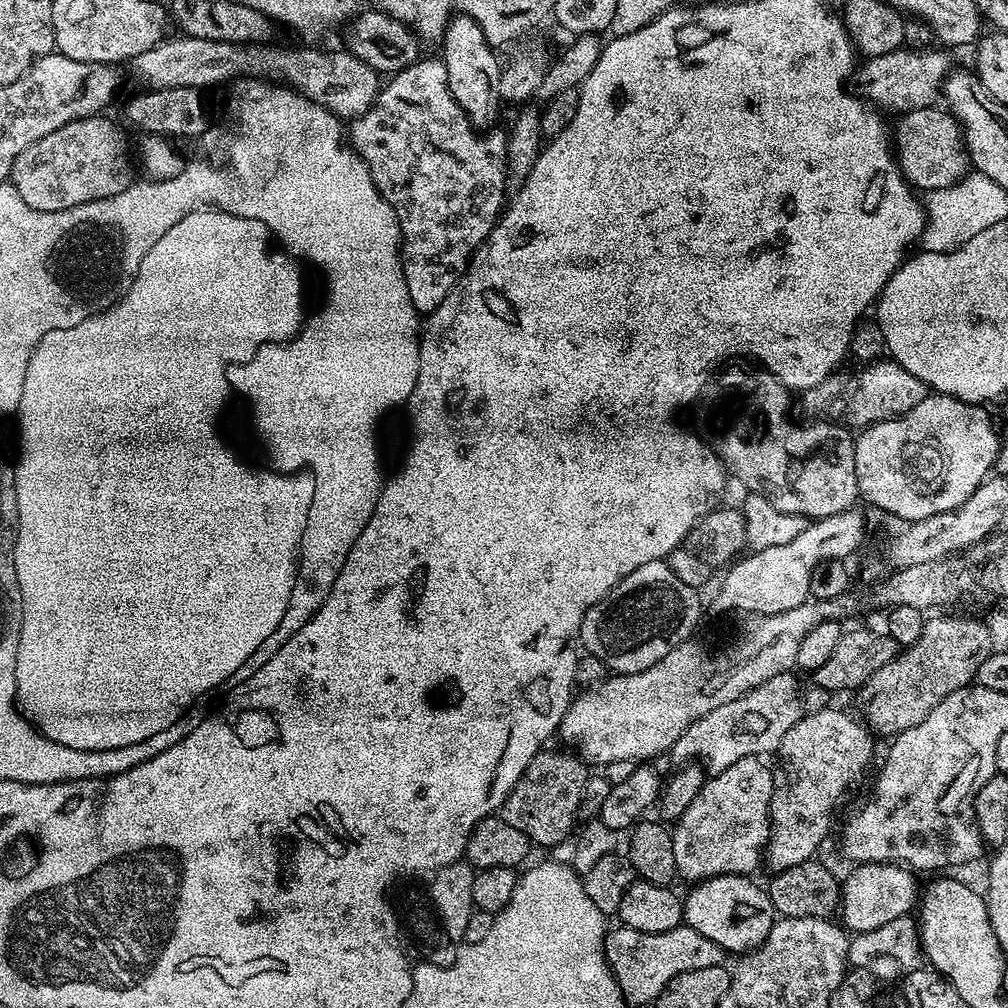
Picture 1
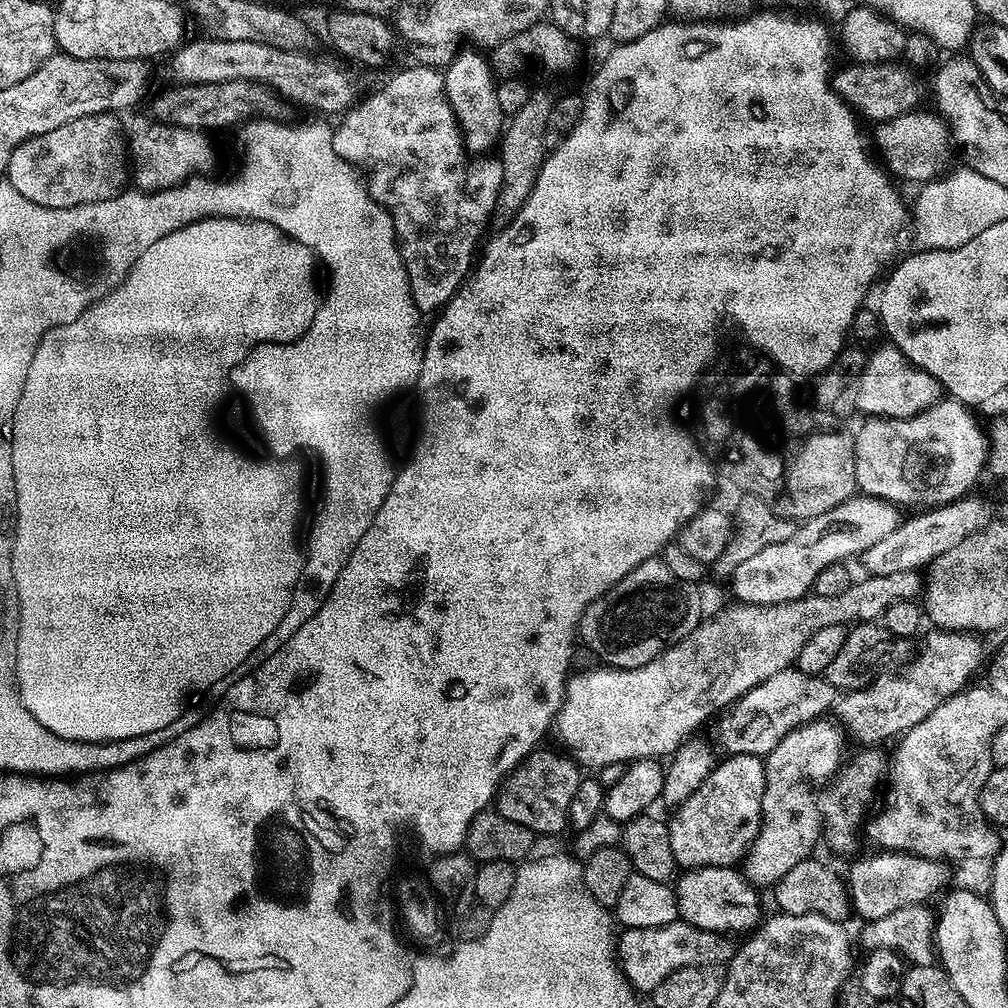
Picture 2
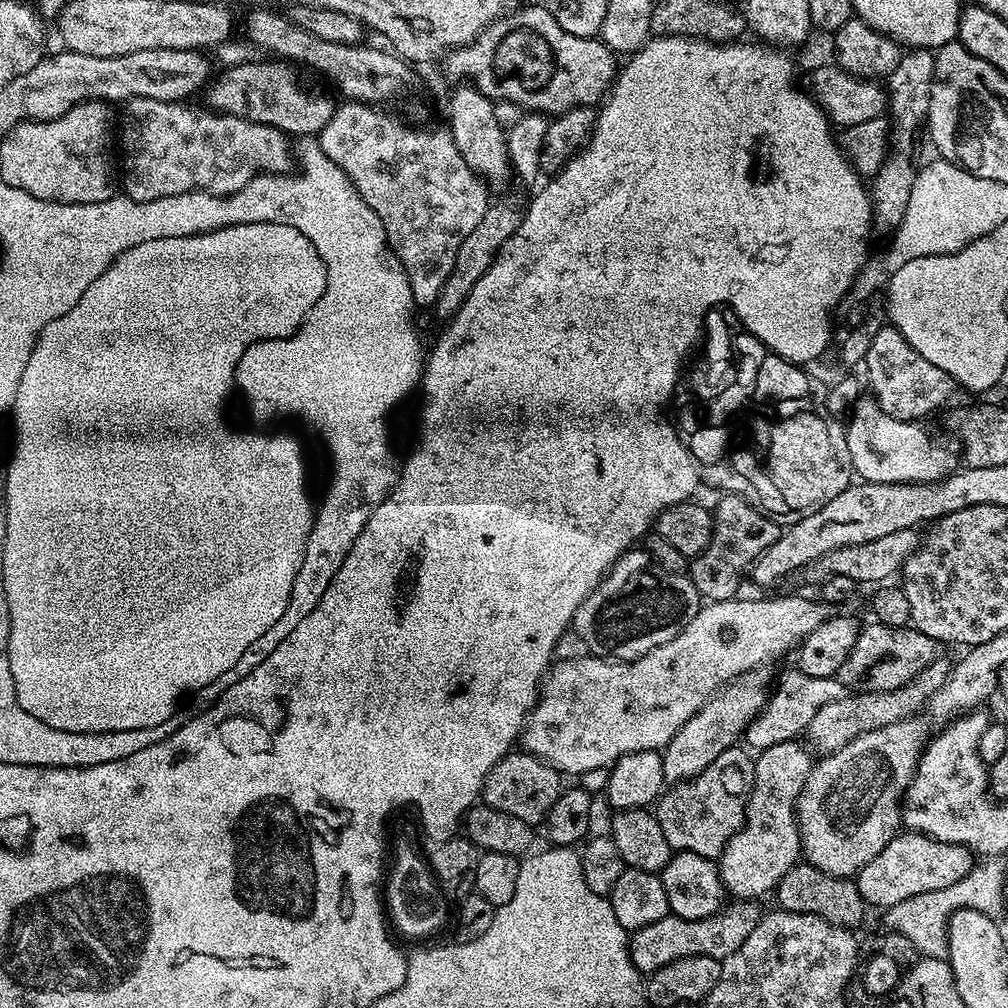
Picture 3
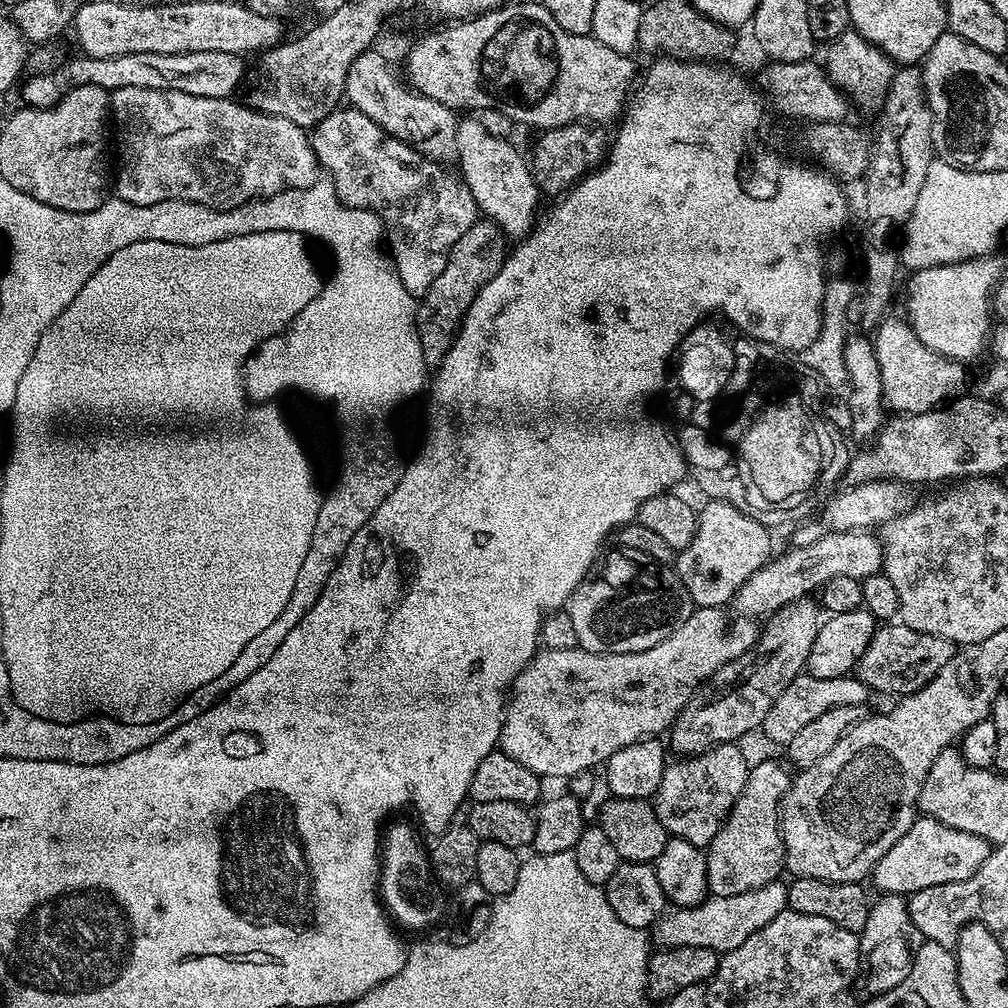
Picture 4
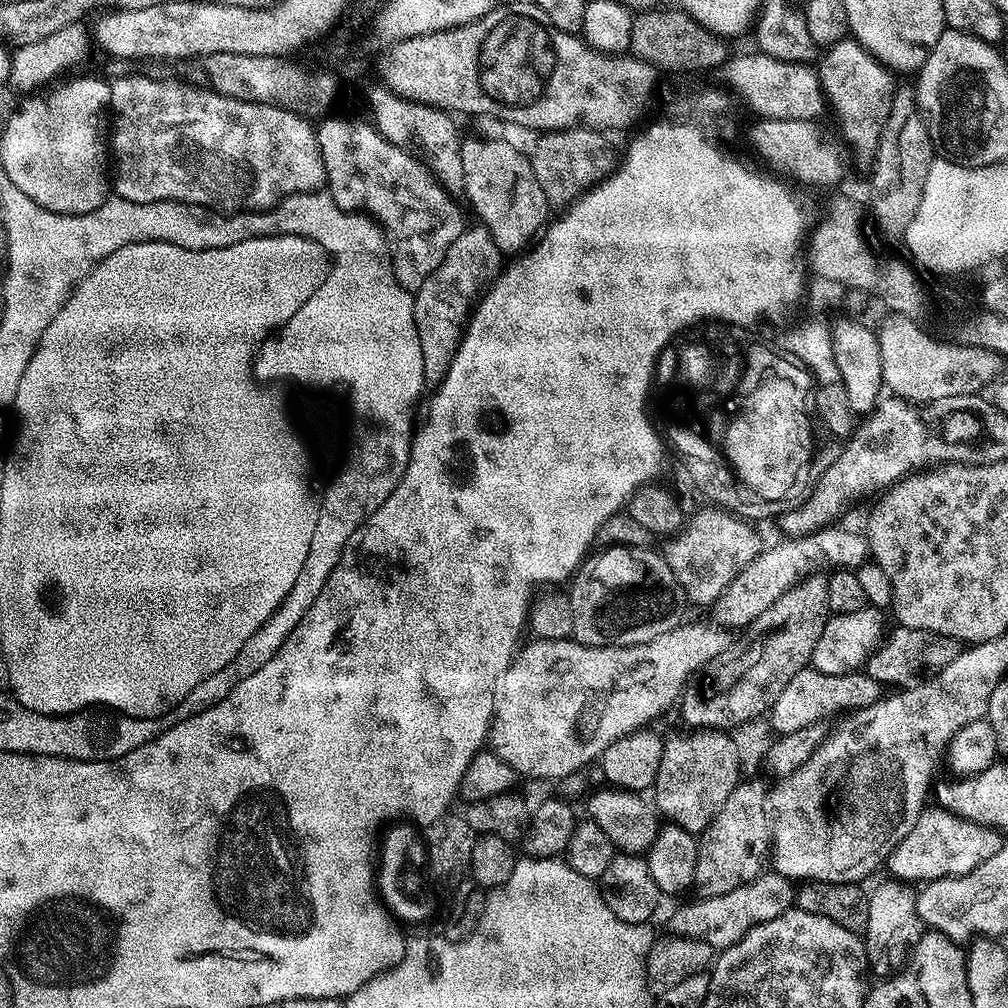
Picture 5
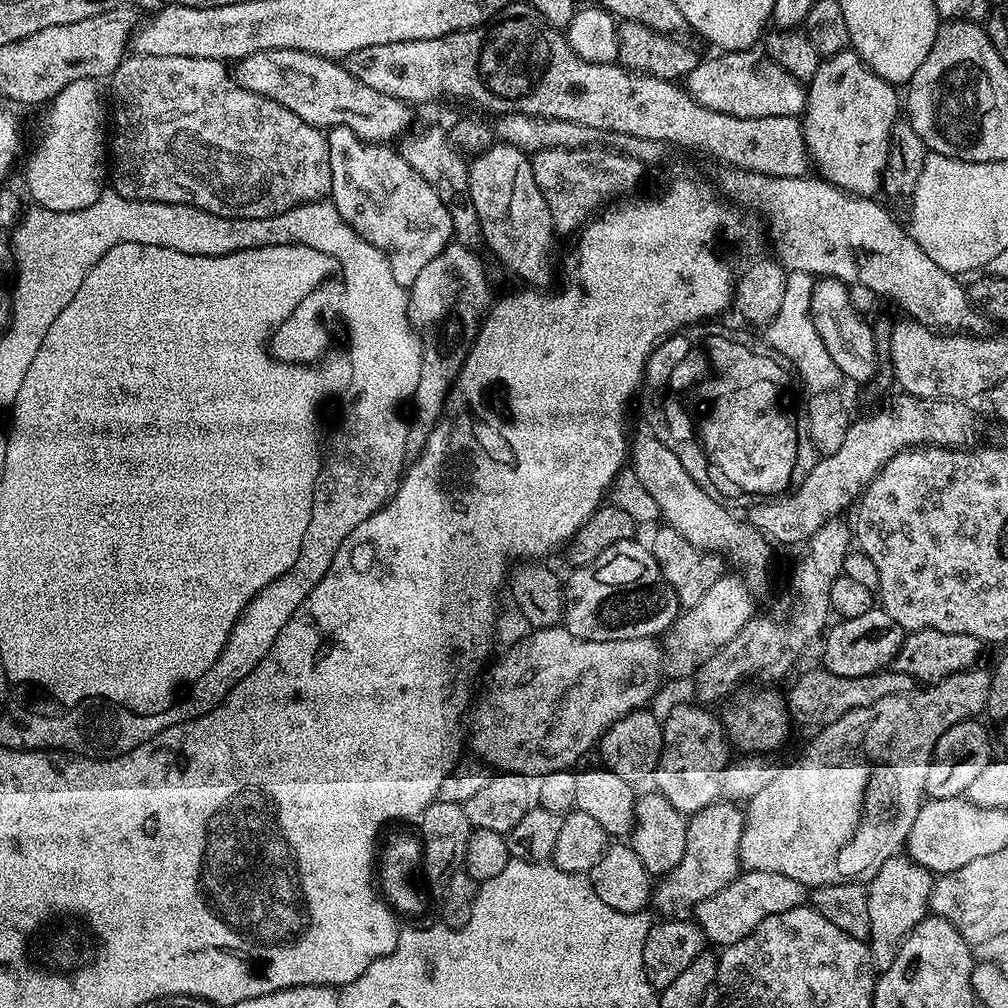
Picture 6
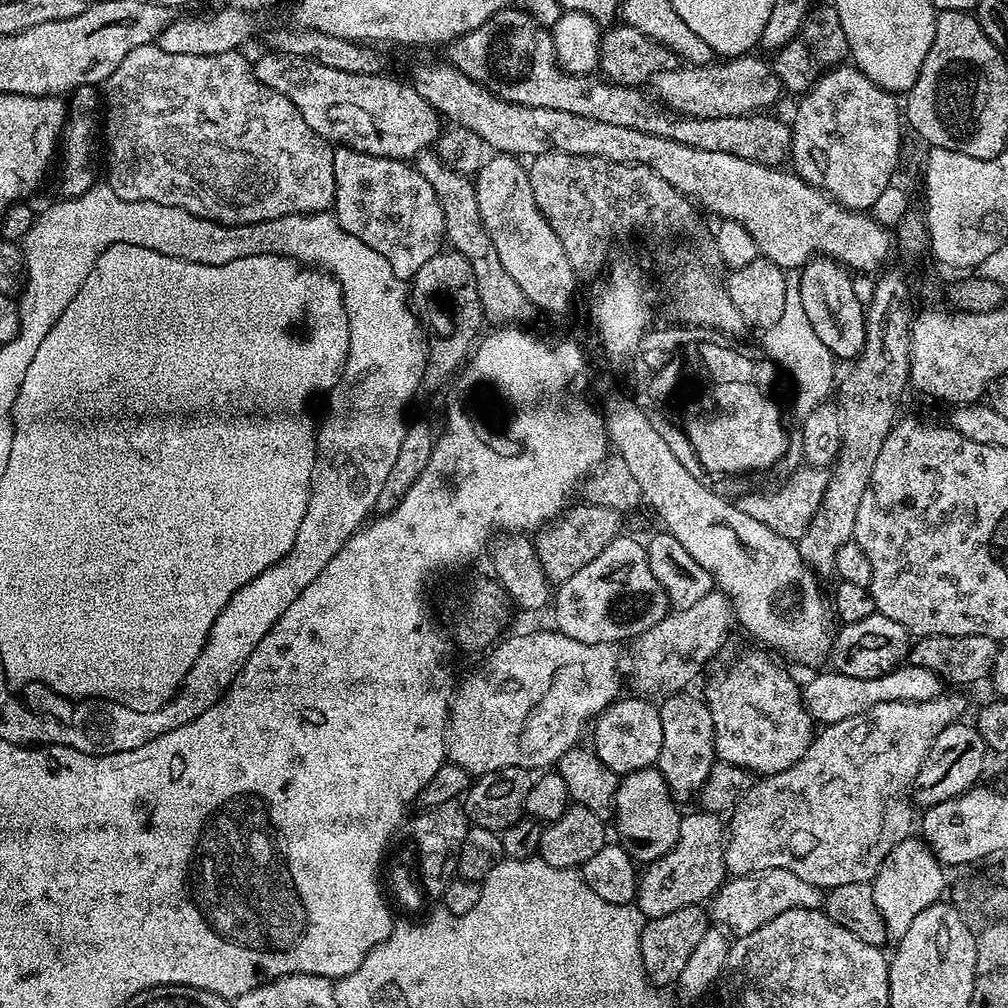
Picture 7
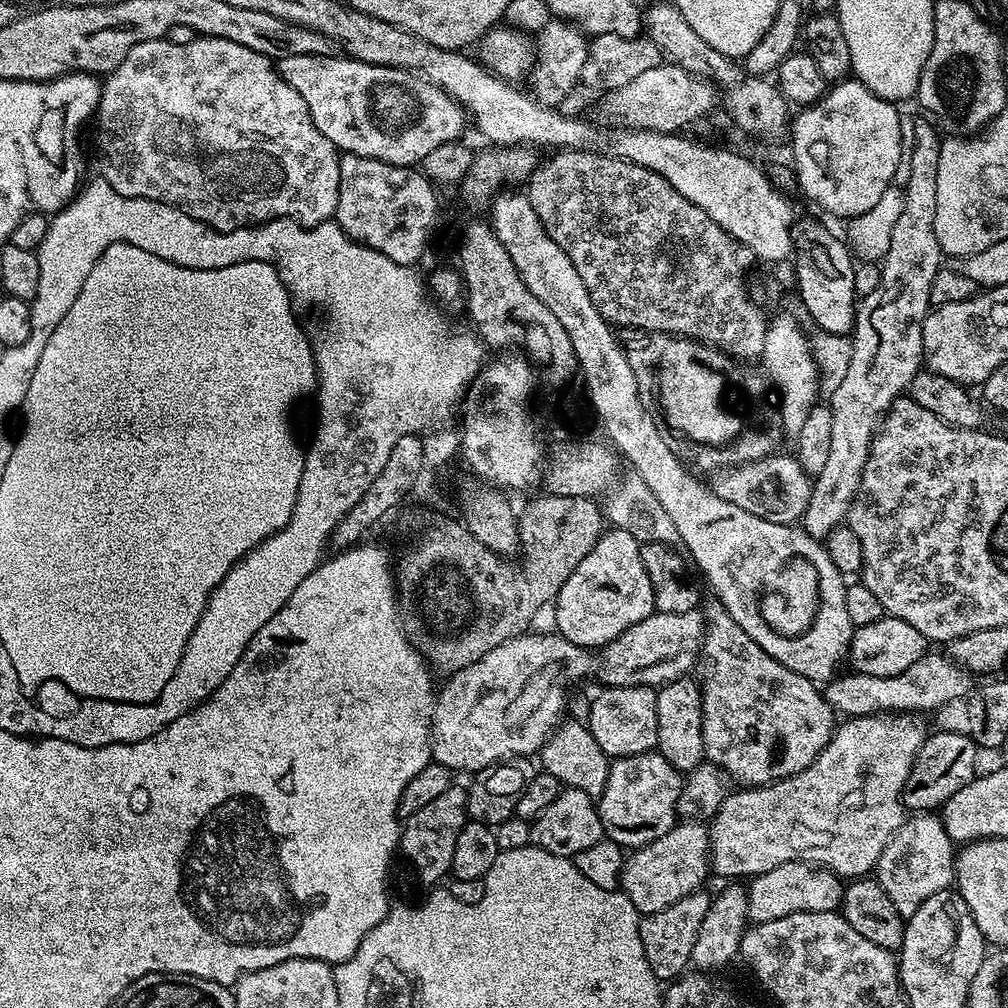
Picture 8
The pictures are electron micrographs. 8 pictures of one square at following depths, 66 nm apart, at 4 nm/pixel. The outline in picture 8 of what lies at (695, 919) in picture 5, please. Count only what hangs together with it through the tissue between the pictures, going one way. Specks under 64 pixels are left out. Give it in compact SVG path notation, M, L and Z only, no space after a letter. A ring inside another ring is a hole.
M791 860L760 876L751 877L747 885L748 918L753 925L770 922L774 918L786 918L786 914L799 912L834 912L844 896L845 881L827 868L813 866L802 860Z

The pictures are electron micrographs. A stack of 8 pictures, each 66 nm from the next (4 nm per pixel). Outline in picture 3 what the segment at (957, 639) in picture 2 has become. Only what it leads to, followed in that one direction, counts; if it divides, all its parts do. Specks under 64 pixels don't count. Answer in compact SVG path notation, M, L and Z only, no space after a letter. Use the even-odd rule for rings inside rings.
M944 658L935 660L909 684L893 692L852 692L830 702L827 706L822 706L822 710L818 710L814 718L810 718L810 726L806 733L807 747L817 757L823 758L842 750L842 746L854 742L854 738L870 730L882 730L894 722L917 715L927 705L931 696L948 680L950 664L946 660Z

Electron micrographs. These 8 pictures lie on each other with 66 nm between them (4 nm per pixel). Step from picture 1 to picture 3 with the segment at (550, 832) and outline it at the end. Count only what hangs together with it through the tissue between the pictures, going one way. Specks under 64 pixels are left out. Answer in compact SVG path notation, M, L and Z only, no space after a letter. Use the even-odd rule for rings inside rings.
M513 750L501 758L486 774L482 802L494 810L502 810L506 814L514 814L514 818L522 818L522 822L536 826L547 817L550 806L559 798L562 791L561 773L555 768L539 760L523 750Z

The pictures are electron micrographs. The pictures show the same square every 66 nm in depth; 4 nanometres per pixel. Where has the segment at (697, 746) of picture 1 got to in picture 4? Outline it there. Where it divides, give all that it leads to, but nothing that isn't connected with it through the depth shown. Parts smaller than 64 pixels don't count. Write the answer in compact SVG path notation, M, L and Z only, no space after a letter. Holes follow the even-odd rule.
M801 674L790 682L778 694L778 702L770 706L770 714L766 714L762 725L762 732L765 732L774 743L780 746L787 746L790 738L798 734L814 718L826 714L826 710L834 710L834 706L864 706L870 697L870 689L855 675L839 676L838 678L814 678L807 674Z

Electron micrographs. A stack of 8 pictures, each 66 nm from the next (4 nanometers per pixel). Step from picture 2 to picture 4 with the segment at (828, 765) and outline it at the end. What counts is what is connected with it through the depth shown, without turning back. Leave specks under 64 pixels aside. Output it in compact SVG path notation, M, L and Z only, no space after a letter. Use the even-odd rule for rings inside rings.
M764 760L751 765L744 793L734 802L716 837L708 843L706 859L711 895L746 894L746 890L758 890L758 886L766 886L781 875L780 868L782 872L785 867L784 839L780 836L778 809L790 783L789 769L781 764L776 760Z

